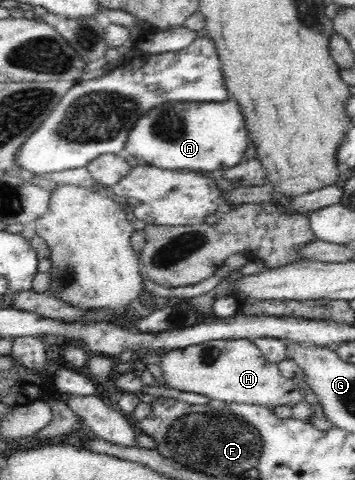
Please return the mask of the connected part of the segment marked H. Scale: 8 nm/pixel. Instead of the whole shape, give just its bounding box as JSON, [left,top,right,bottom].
[160,339,305,408]

